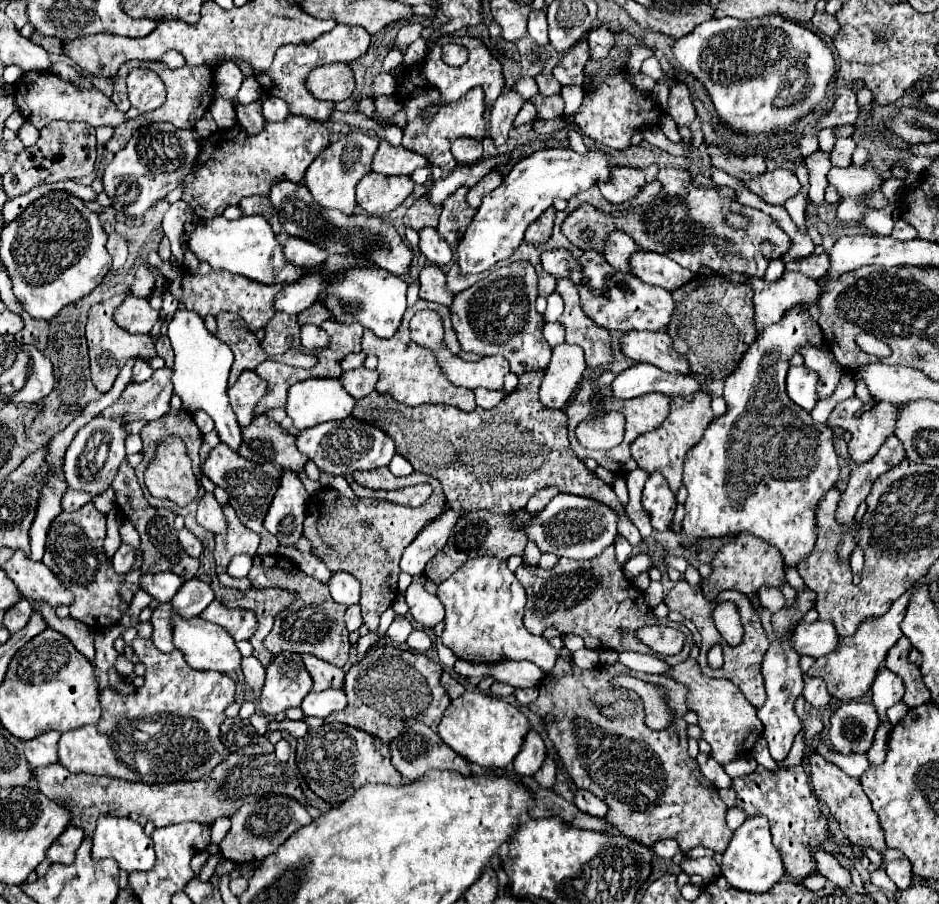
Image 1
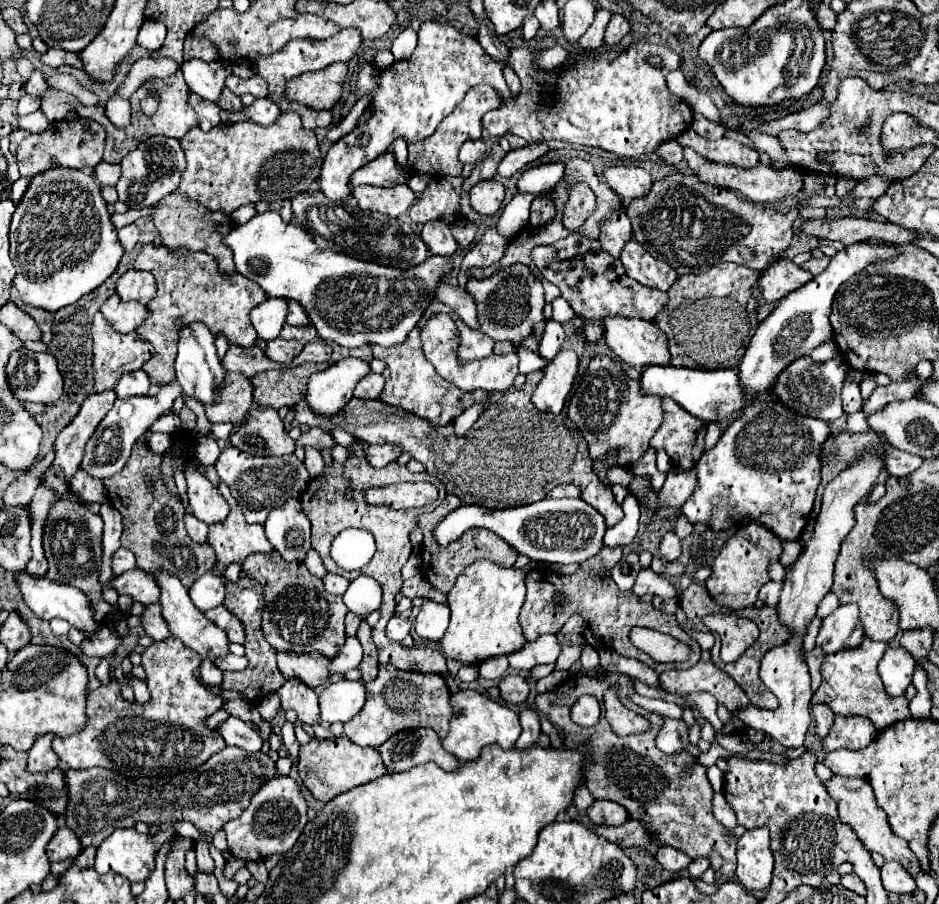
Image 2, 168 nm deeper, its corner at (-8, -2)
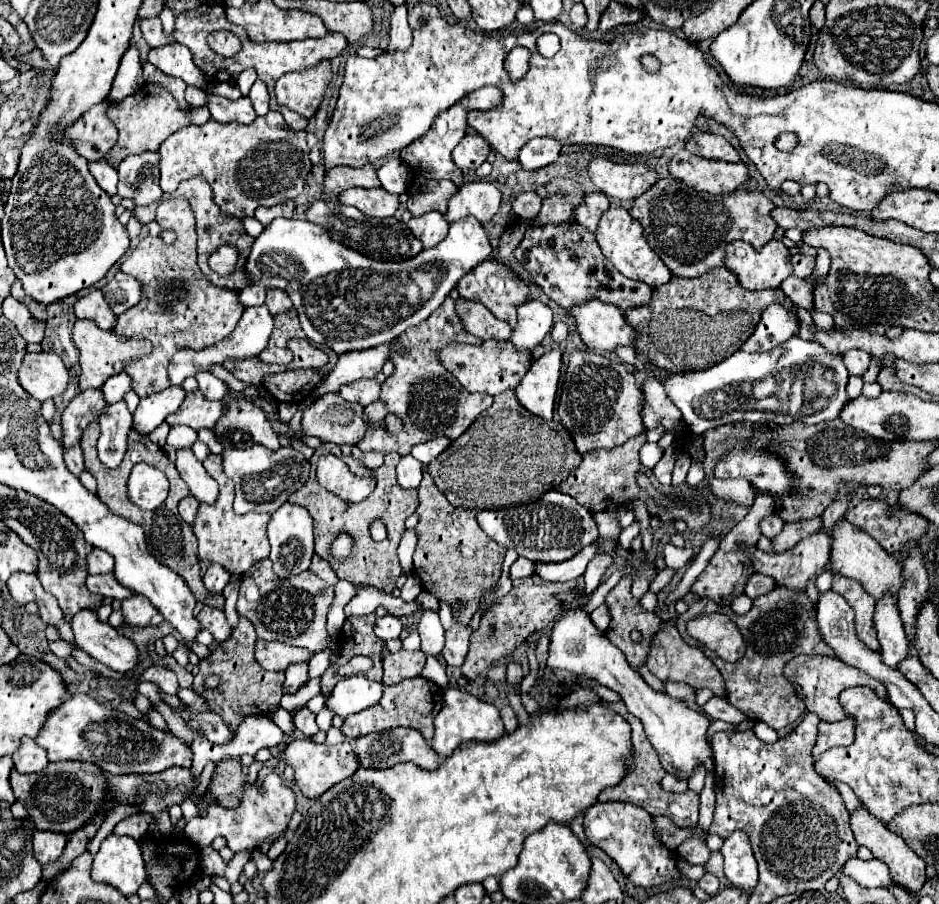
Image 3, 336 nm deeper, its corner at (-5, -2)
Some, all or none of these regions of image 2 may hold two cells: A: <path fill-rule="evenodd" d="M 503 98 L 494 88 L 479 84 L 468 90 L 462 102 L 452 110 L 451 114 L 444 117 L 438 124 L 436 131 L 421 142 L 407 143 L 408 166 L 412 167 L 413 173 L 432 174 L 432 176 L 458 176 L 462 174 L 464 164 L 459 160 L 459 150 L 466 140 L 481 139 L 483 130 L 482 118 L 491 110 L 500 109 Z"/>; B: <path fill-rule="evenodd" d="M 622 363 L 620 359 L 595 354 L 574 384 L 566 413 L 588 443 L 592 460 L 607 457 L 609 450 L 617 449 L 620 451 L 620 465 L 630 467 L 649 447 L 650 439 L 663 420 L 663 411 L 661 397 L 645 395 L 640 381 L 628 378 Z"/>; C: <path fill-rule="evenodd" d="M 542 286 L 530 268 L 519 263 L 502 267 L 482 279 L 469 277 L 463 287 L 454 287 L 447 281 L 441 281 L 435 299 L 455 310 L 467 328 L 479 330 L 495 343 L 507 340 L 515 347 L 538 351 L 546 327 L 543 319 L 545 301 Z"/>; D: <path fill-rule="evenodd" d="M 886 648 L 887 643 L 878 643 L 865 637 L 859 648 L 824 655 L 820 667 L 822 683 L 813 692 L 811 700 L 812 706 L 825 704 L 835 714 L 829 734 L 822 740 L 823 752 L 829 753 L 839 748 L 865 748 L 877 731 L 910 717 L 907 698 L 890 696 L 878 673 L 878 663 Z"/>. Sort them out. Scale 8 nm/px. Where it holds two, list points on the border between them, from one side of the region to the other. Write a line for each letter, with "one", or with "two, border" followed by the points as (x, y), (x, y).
A: one
B: one
C: two, border (462, 287), (474, 300), (480, 329)
D: two, border (835, 716), (861, 715), (877, 730)

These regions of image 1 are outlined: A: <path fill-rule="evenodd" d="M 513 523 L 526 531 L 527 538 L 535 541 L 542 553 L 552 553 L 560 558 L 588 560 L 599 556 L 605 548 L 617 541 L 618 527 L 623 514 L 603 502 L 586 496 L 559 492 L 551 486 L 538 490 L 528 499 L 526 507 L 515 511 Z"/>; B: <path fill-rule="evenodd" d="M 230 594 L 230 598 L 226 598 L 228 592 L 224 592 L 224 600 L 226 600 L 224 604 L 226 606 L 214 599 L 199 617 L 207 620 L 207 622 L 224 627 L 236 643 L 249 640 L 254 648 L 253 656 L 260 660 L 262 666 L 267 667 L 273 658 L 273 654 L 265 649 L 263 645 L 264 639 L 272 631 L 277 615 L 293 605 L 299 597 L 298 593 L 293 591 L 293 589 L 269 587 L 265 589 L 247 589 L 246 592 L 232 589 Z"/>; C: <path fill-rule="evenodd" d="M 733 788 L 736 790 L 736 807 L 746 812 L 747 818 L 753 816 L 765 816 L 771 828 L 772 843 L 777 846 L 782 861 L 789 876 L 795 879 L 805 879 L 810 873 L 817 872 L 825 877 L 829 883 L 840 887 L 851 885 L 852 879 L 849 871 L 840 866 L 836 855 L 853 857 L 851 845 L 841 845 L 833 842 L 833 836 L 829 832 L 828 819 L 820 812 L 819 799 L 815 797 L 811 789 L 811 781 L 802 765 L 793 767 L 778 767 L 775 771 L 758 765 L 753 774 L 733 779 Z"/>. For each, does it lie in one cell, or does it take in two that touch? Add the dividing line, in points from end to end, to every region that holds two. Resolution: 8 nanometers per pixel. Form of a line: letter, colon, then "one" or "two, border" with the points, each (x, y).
A: two, border (559, 493), (535, 515), (528, 514), (523, 508)
B: two, border (226, 606), (251, 608), (254, 611), (257, 618), (257, 629), (249, 640)
C: two, border (835, 855), (820, 846), (813, 848), (810, 851), (810, 857), (814, 862), (814, 871)

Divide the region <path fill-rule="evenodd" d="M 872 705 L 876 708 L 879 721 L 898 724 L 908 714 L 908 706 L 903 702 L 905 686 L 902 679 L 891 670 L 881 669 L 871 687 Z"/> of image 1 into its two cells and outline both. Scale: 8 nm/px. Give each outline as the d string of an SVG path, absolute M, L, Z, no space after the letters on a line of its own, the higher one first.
M881 669L876 675L871 689L872 705L876 708L879 721L889 723L886 712L891 706L903 700L905 694L904 682L891 670Z
M900 700L900 702L897 702L887 710L886 717L889 720L889 723L895 726L906 714L908 714L908 710L910 710L910 708L906 706L906 703L904 703L903 700Z

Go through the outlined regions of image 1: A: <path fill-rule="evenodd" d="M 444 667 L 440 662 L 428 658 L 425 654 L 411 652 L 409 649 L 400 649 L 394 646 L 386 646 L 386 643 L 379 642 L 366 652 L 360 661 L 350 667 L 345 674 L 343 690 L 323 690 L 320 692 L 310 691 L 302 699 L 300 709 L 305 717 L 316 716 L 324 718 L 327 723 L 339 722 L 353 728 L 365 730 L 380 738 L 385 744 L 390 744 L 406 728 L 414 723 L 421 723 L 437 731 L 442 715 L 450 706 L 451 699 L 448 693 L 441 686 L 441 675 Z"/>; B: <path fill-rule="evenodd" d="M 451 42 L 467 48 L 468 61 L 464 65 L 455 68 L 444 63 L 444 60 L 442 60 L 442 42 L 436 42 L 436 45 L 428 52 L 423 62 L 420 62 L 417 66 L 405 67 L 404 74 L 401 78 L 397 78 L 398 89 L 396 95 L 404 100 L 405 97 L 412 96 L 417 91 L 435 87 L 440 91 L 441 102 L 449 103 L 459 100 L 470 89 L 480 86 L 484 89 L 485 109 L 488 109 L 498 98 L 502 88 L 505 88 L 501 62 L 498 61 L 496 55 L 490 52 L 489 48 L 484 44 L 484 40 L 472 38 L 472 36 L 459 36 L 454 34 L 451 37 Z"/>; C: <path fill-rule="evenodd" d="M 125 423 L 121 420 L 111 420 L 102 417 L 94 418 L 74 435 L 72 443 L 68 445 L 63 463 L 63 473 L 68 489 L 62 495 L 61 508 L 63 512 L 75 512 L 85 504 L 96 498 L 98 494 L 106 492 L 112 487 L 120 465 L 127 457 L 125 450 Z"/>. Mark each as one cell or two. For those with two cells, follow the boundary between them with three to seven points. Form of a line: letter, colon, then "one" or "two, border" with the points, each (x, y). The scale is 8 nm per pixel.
A: two, border (343, 690), (346, 705), (342, 709), (330, 713), (325, 719)
B: one
C: two, border (68, 489), (80, 490), (91, 499)

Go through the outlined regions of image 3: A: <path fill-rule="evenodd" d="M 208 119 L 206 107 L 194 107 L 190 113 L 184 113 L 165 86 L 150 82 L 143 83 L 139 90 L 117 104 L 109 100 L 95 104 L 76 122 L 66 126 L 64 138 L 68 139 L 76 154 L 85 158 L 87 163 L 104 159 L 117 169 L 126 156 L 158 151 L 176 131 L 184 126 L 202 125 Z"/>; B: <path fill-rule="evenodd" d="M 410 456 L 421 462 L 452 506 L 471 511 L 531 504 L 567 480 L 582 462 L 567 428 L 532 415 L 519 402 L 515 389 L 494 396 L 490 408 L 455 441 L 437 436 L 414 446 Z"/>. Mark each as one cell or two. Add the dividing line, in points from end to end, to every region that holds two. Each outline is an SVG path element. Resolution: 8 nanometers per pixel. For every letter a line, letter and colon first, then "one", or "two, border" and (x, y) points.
A: two, border (109, 102), (106, 115), (116, 128), (117, 139), (103, 156), (104, 158)
B: two, border (452, 441), (439, 453), (425, 467)

